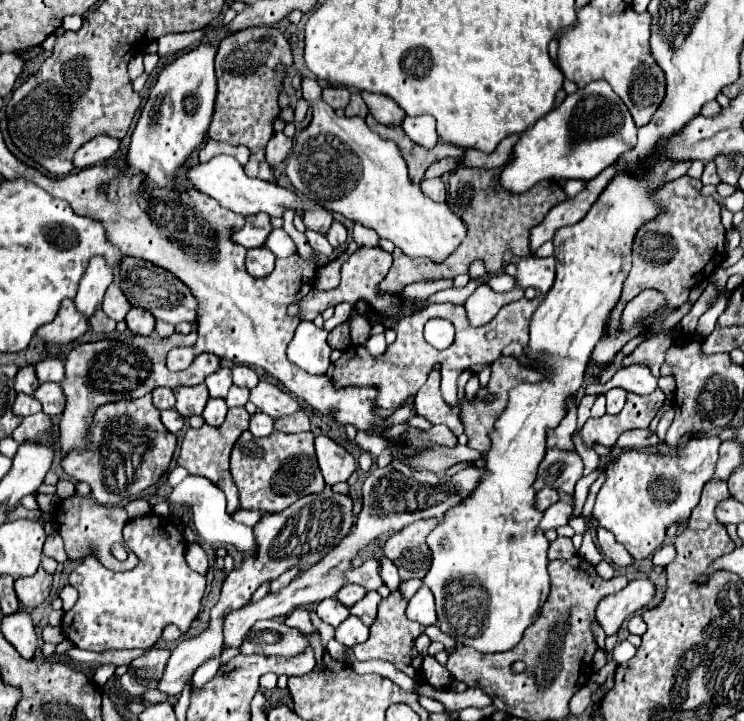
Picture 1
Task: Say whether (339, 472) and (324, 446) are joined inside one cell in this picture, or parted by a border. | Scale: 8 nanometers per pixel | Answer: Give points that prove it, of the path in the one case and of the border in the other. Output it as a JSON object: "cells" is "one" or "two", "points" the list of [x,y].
{"cells":"one","points":[[330,459]]}

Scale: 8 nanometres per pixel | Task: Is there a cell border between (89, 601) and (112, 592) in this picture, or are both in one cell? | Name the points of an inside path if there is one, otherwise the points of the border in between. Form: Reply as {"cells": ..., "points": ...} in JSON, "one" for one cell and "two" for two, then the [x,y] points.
{"cells":"one","points":[[100,599]]}

